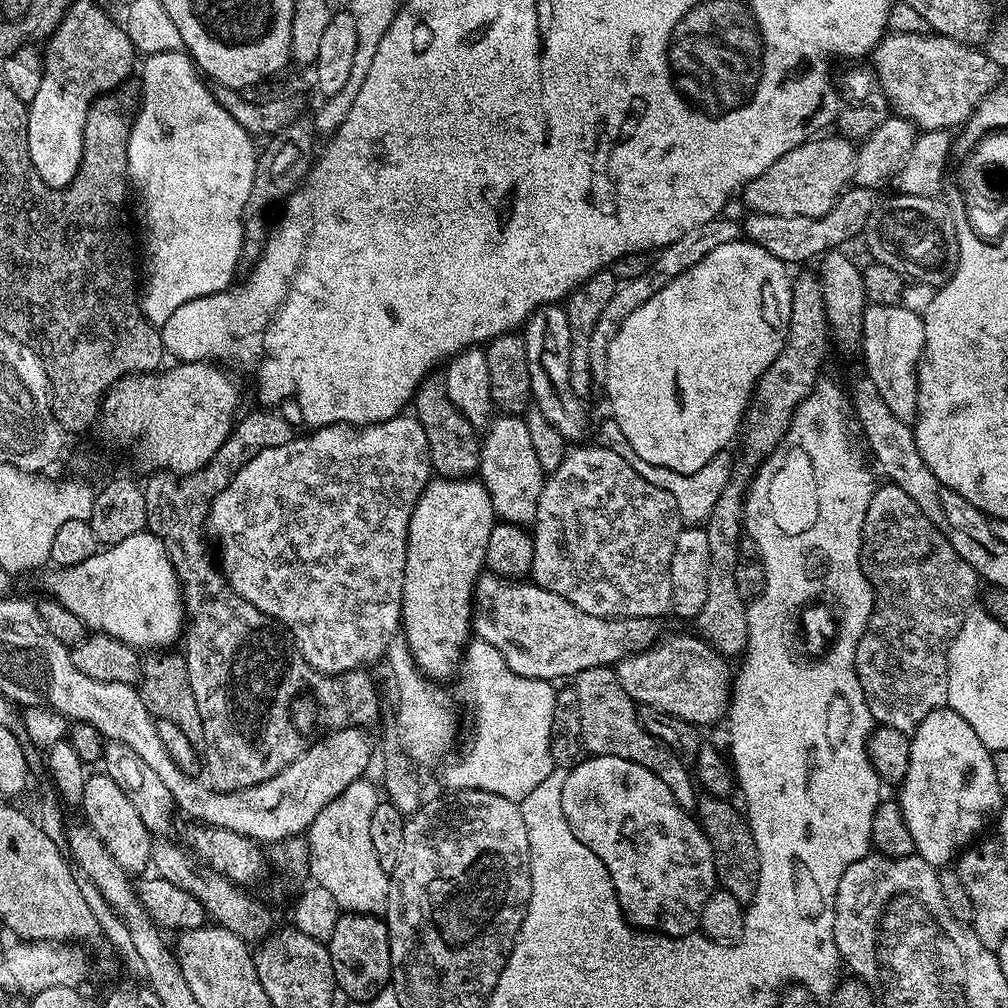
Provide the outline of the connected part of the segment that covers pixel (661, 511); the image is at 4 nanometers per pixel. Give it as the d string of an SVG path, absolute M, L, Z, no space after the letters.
M584 446L569 451L558 470L547 473L542 486L536 523L530 528L534 542L531 583L566 598L566 602L574 602L586 614L646 619L669 615L672 612L670 558L682 527L675 498L654 486L654 482L646 482L614 450L580 447Z

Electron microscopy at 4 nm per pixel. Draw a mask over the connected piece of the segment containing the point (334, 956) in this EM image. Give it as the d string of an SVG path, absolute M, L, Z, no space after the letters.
M344 912L327 940L330 966L334 966L336 987L353 1002L371 1000L389 987L392 978L390 938L387 923L381 917L357 912Z

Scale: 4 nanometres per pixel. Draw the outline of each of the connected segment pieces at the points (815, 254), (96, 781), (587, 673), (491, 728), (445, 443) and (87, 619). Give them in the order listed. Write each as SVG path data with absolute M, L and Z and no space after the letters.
M849 187L840 193L836 207L818 218L754 212L745 215L745 220L742 220L742 232L751 243L762 246L762 250L774 254L774 258L778 258L783 264L795 266L804 264L807 260L815 261L824 253L839 249L847 240L852 240L855 236L857 239L863 233L874 207L872 195L874 192L871 188Z
M106 774L99 775L89 775L82 790L79 807L84 808L87 827L103 842L106 850L110 850L110 858L114 858L114 862L118 862L125 872L135 874L143 868L147 869L152 863L153 833L148 831L142 818L138 818L138 810L134 810L130 798L126 798L122 786Z
M608 666L582 670L574 677L574 687L578 694L578 714L582 722L585 749L593 756L617 756L630 762L638 762L638 766L646 766L651 772L658 774L658 778L662 778L666 786L670 786L670 794L674 794L678 806L686 810L695 809L698 791L696 792L697 785L689 765L675 752L671 752L662 741L647 732L638 712L636 716L637 705L616 681L615 671Z
M479 638L469 639L468 647L464 653L462 661L462 672L464 668L464 692L468 695L468 700L472 703L472 741L468 744L468 749L464 752L464 757L457 764L452 764L445 770L444 776L448 779L448 788L459 790L462 788L477 788L478 790L486 790L494 794L502 794L502 798L510 798L517 802L524 800L526 794L530 794L530 790L536 789L542 781L547 778L554 767L552 763L552 755L550 754L550 722L554 722L554 702L556 701L557 689L553 687L547 680L539 680L538 678L524 678L518 674L514 674L514 670L510 670L510 666L506 666L506 662L502 658L502 654L498 654L498 650L494 650L494 646L490 646L490 642Z
M430 374L413 396L412 410L426 432L433 473L449 480L468 478L480 465L480 436L469 419L451 402L441 375Z
M147 530L134 534L130 538L122 538L122 542L107 545L103 550L98 550L90 558L86 558L86 562L78 562L74 566L66 566L65 568L57 567L56 572L52 572L44 580L44 588L49 597L58 602L62 602L62 606L66 606L66 610L70 610L74 614L78 614L78 618L82 618L85 629L91 630L93 633L100 633L110 638L118 638L123 644L130 644L137 650L150 650L153 648L171 649L172 644L181 639L182 633L186 627L186 613L183 607L182 593L180 590L179 580L176 577L170 558L166 554L166 546L152 532Z

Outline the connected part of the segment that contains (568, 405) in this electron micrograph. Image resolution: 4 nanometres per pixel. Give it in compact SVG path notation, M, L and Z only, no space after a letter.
M559 303L543 304L528 317L528 323L522 328L522 335L526 342L526 358L530 362L531 399L535 408L546 414L554 430L558 430L565 441L583 441L580 439L588 428L588 414L584 410L585 401L570 386L572 339L567 311Z

